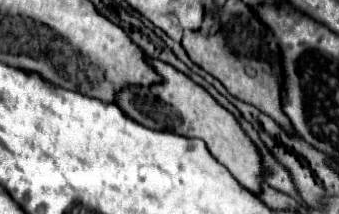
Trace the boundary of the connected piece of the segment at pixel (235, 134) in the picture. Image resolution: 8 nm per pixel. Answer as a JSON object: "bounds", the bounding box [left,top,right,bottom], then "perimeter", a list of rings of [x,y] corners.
{"bounds":[117,60,267,194],"perimeter":[[[153,60],[153,66],[157,66],[163,82],[157,86],[135,86],[121,90],[117,98],[119,108],[125,110],[135,122],[151,130],[165,130],[187,138],[201,138],[209,146],[209,152],[217,158],[217,162],[221,162],[247,190],[259,194],[259,186],[263,184],[263,176],[267,172],[263,168],[257,146],[245,134],[237,118],[183,72],[159,60]]]}

